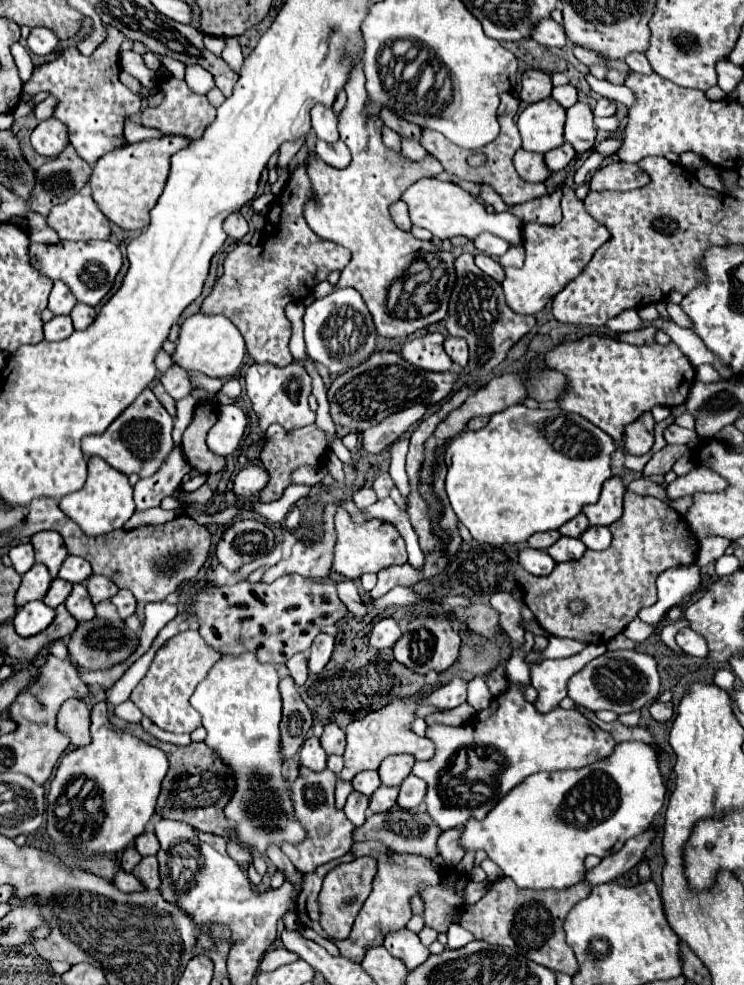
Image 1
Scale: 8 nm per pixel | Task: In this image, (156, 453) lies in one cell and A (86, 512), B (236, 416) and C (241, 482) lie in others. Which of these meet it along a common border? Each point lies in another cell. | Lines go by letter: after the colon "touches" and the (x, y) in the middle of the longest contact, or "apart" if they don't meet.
A: touches (108, 464)
B: apart
C: apart

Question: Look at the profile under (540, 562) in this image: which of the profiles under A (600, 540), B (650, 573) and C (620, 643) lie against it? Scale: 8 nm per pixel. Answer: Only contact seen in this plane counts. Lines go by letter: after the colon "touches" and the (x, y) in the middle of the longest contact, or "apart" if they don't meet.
A: apart
B: touches (537, 575)
C: apart

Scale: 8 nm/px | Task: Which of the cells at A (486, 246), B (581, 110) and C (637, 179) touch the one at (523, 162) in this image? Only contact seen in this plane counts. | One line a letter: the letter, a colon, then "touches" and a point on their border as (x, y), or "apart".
A: apart
B: apart
C: apart

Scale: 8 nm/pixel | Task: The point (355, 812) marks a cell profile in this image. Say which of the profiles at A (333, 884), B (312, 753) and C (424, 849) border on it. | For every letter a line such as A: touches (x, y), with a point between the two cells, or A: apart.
A: apart
B: apart
C: touches (363, 823)

